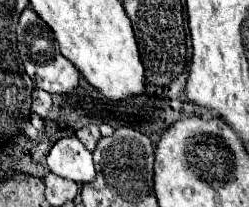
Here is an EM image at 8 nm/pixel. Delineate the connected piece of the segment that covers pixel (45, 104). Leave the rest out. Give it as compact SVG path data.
M35 87L35 103L33 103L31 107L33 107L39 115L45 115L45 113L51 109L51 103L53 103L53 101L51 101L51 95Z

